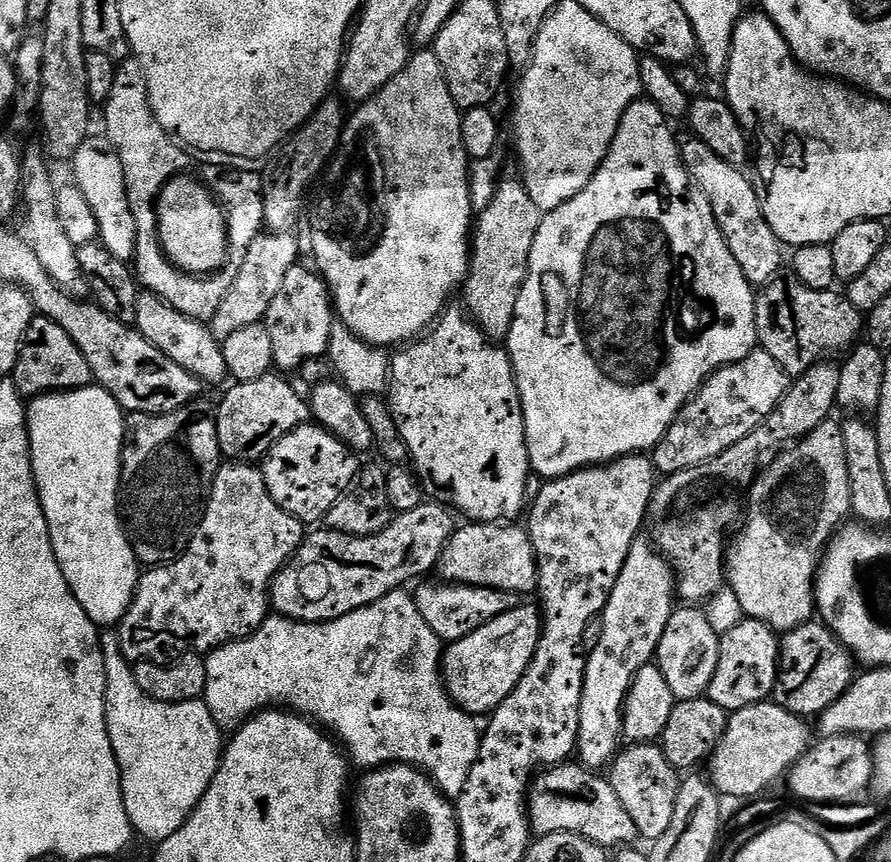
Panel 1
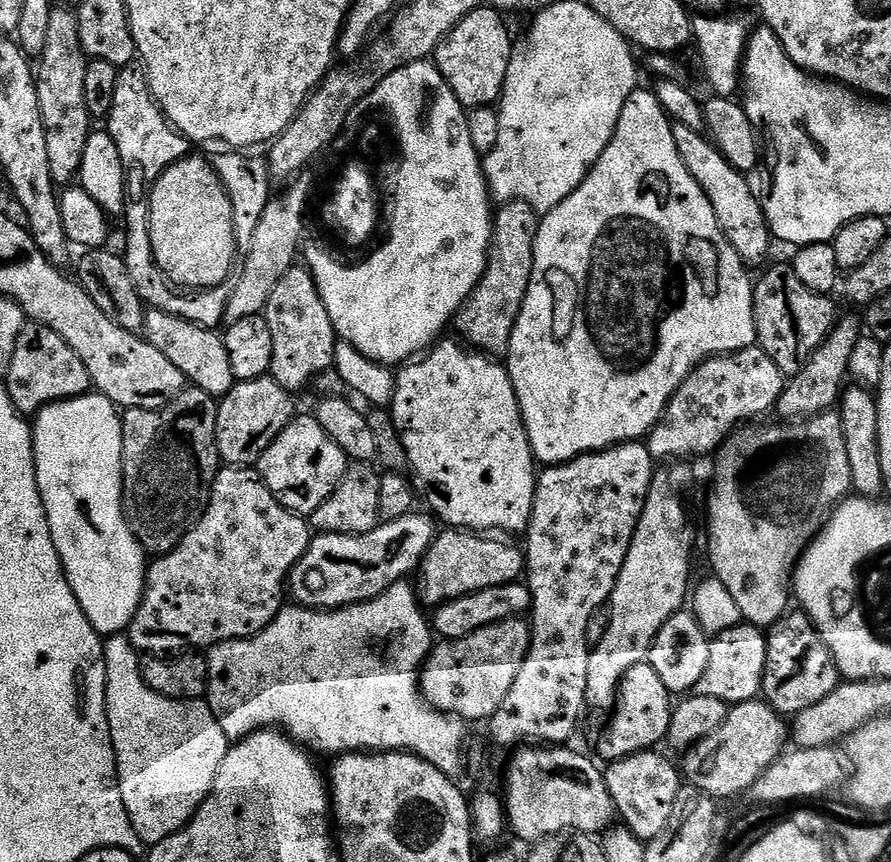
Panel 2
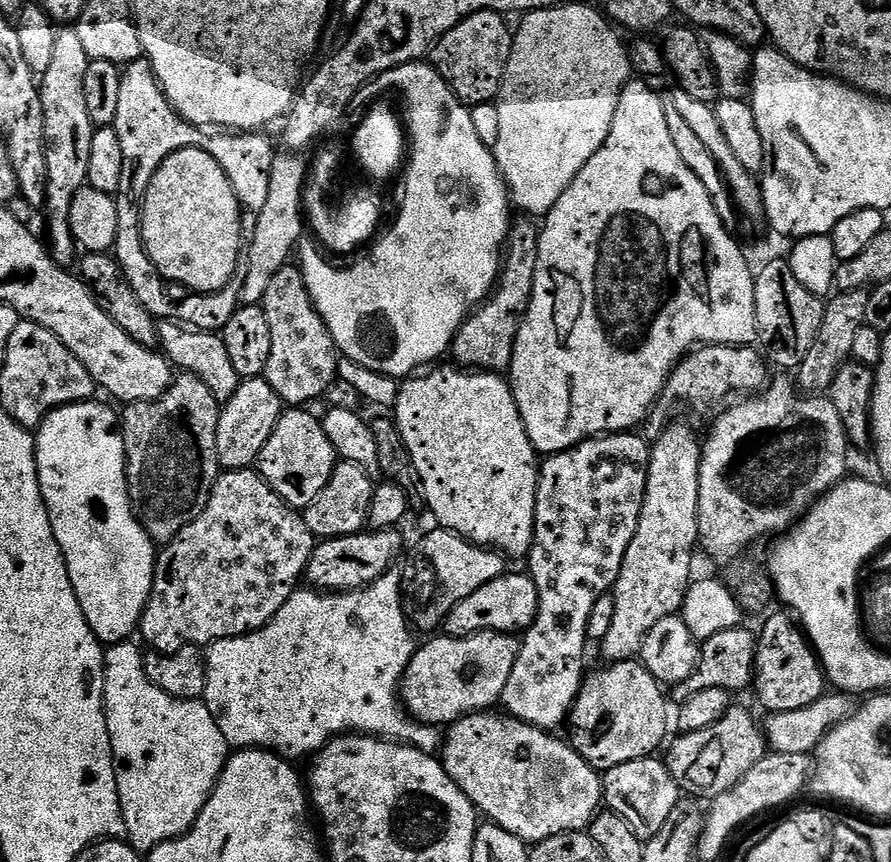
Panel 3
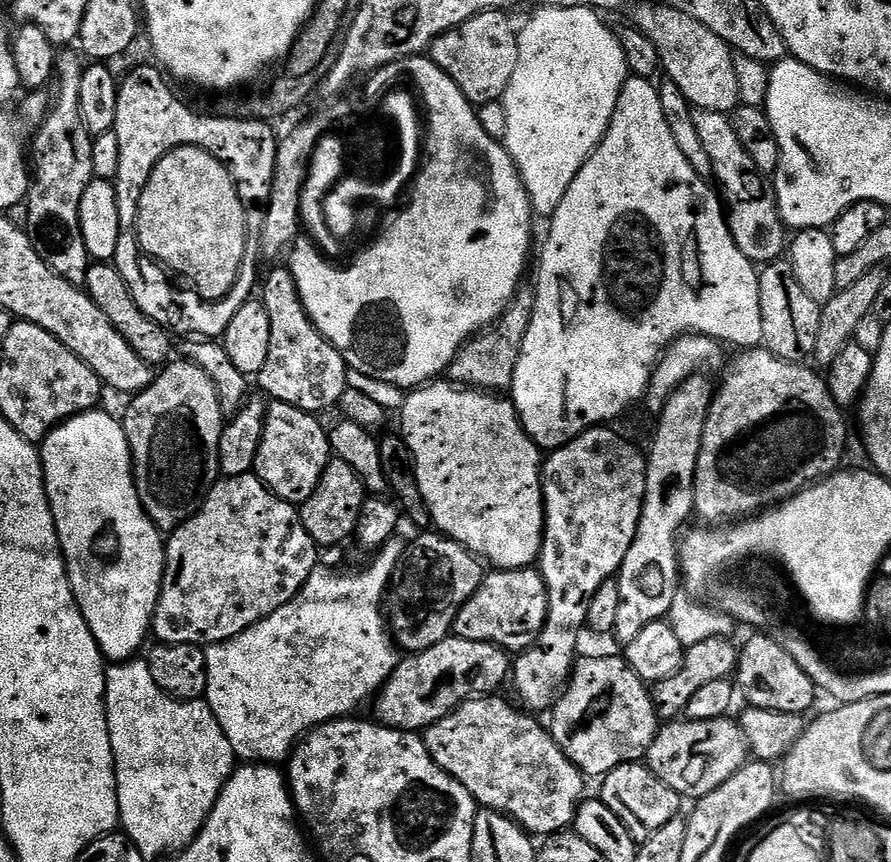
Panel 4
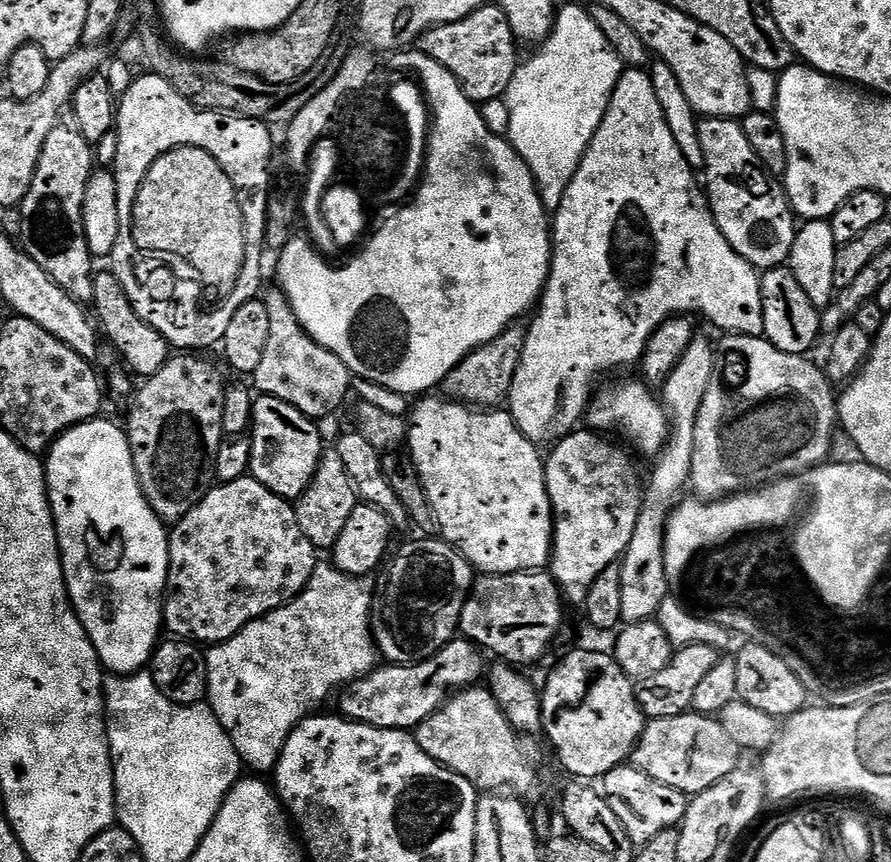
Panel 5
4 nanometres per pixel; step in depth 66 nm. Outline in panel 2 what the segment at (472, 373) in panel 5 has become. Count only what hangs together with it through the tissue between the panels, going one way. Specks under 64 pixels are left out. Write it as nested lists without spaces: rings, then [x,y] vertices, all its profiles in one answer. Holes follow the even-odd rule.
[[[521,200],[501,203],[495,209],[488,268],[480,285],[456,313],[454,321],[454,328],[464,335],[462,340],[467,347],[493,358],[507,357],[508,343],[530,286],[530,274],[534,270],[534,242],[538,238],[540,221],[541,217],[536,211]]]

